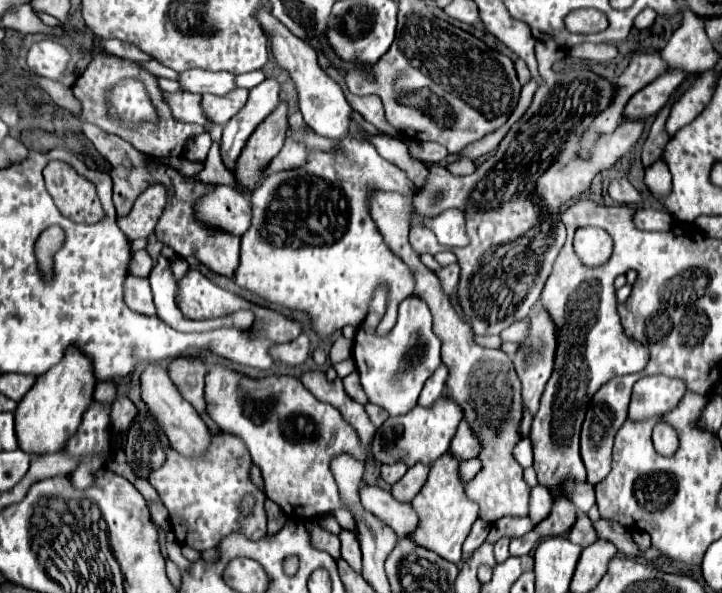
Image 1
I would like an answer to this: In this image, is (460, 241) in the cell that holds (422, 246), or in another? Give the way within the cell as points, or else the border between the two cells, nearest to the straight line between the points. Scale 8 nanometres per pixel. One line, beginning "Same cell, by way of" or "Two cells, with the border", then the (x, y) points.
Two cells, with the border (411, 226), (422, 224), (423, 226), (429, 227), (434, 232), (434, 235), (438, 238), (439, 244), (441, 244), (442, 248)

